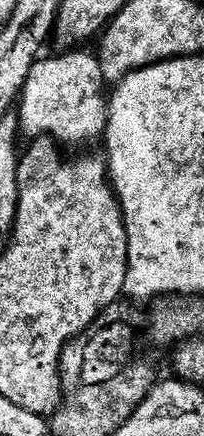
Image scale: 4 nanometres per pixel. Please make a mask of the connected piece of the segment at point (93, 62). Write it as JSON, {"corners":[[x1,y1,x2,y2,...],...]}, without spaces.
{"corners":[[60,52,57,58,47,58,47,56,41,57,37,62,30,68,30,72,26,76,26,84,23,90,20,92,18,99,18,117,20,119,20,129,26,135,29,134,29,139,35,140,41,136,47,136,57,143,63,144,65,147,68,146,80,146,83,142,92,142,95,140,103,139,104,130,108,127,108,98,106,97,106,83,102,76,102,68,100,67,99,57,95,53,92,54,72,54,76,52]]}

